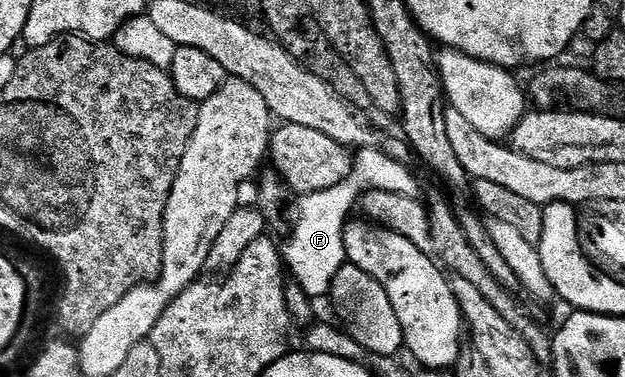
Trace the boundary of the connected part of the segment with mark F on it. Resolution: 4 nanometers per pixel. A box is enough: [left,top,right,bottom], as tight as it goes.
[283,147,418,299]

